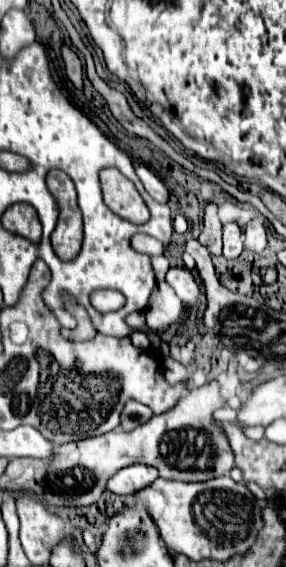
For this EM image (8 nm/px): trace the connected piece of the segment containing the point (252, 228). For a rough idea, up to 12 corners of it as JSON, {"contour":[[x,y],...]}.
{"contour":[[251,220],[245,228],[245,248],[263,252],[267,230],[261,220]]}

